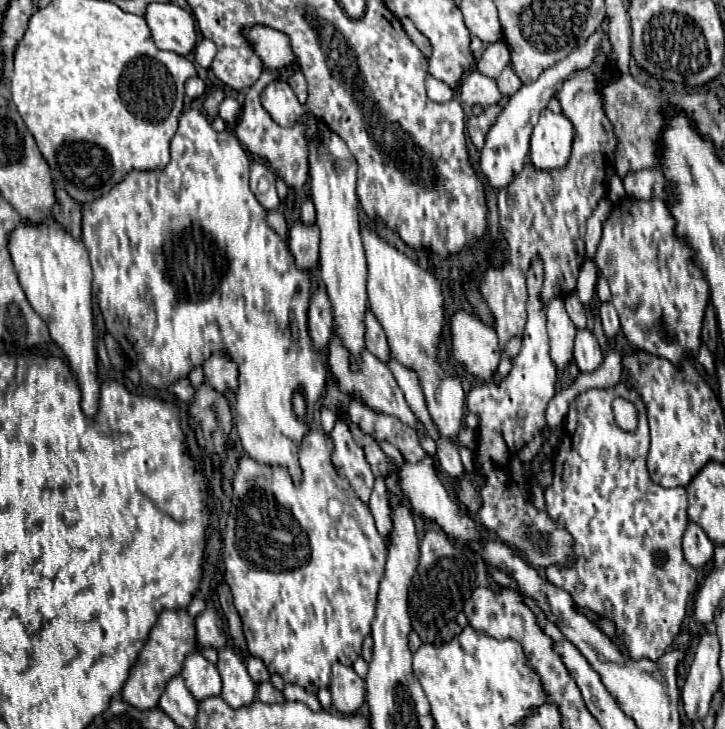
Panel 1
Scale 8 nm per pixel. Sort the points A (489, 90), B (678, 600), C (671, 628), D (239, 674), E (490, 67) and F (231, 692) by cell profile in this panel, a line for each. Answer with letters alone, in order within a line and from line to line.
A
B C
D F
E

